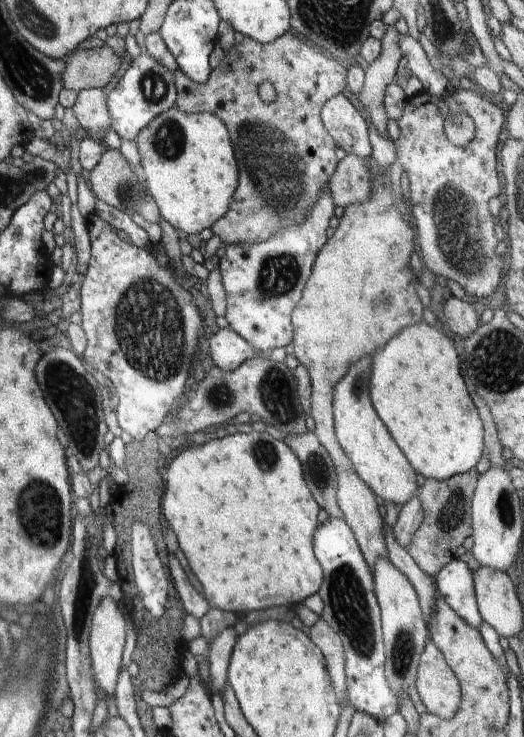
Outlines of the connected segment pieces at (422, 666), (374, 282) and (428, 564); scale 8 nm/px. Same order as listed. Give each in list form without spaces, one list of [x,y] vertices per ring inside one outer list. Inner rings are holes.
[[[428,638],[419,658],[416,688],[428,713],[450,720],[461,705],[461,686],[435,642]]]
[[[366,157],[365,161],[371,173],[369,197],[343,208],[333,236],[318,252],[302,298],[292,311],[291,319],[293,353],[309,372],[311,380],[314,434],[333,460],[338,479],[339,507],[372,572],[374,563],[380,557],[387,559],[381,505],[376,505],[375,494],[356,474],[350,459],[337,441],[333,390],[348,372],[350,365],[363,356],[376,353],[403,328],[421,323],[424,306],[416,293],[416,287],[420,284],[418,276],[410,266],[410,256],[418,252],[416,232],[396,207],[390,166],[382,172],[374,157]]]
[[[474,468],[445,481],[427,478],[424,485],[417,490],[416,495],[421,502],[424,518],[407,550],[412,560],[430,577],[435,577],[443,566],[457,558],[456,552],[460,544],[472,534],[471,500],[478,477],[479,473]]]

